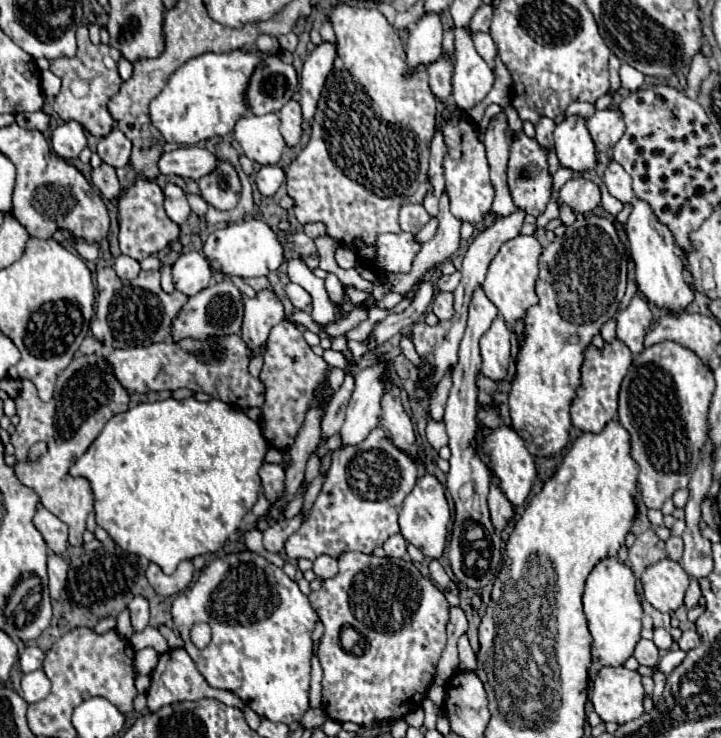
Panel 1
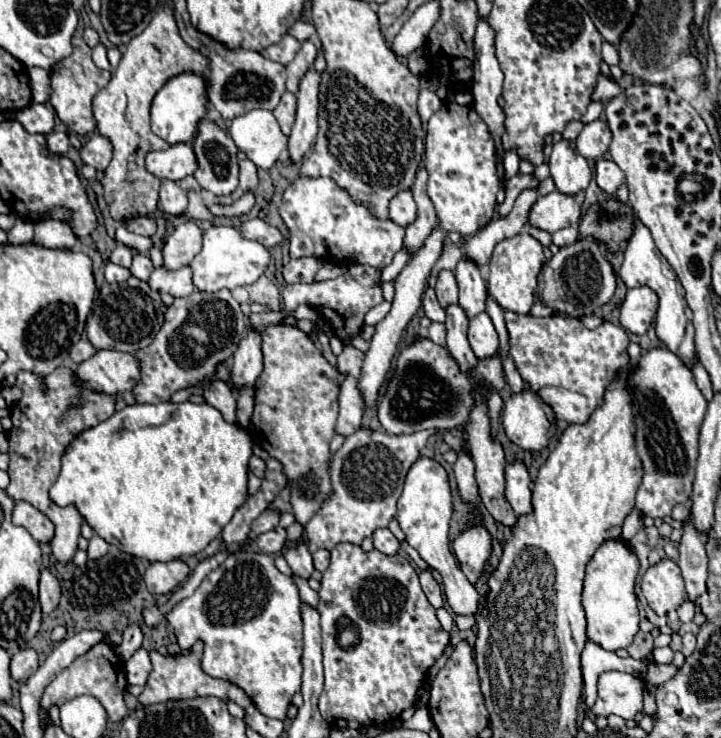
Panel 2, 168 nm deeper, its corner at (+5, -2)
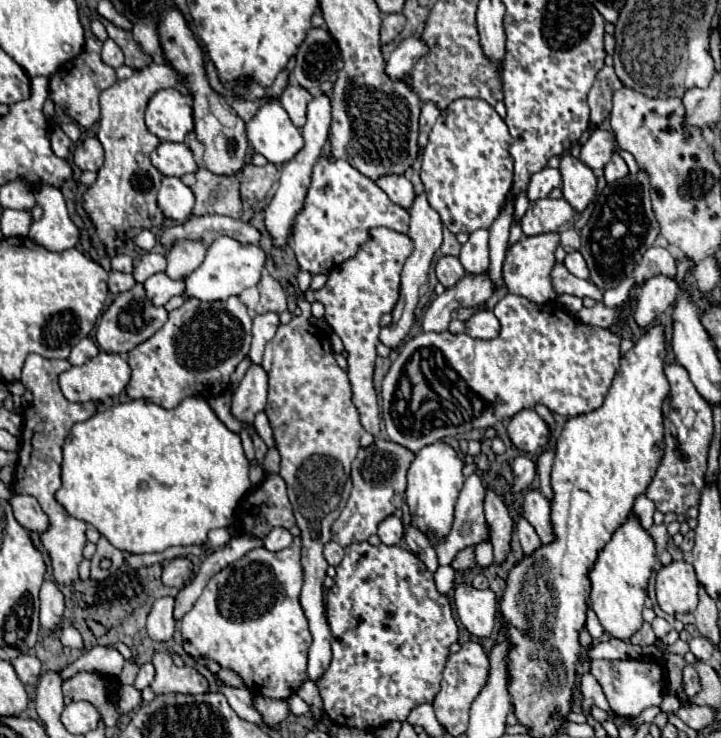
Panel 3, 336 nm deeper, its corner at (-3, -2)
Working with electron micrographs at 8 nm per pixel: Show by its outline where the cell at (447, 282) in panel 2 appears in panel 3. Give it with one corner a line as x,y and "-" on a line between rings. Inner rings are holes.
445,255
437,261
435,273
437,273
439,283
443,283
445,287
453,287
453,283
457,283
457,279
461,279
461,275
465,275
465,269
457,257

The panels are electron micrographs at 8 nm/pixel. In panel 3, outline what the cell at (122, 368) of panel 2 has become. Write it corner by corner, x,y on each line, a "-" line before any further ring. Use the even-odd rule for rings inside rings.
99,351
89,363
71,367
59,375
59,385
69,401
105,401
119,395
131,379
129,365
121,355

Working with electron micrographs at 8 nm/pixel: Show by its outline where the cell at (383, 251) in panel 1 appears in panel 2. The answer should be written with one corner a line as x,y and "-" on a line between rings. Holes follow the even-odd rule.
299,177
285,191
279,213
289,229
291,257
315,255
325,259
327,255
339,263
361,263
375,269
387,267
395,253
403,249
405,229
395,225
391,219
379,221
369,215
367,207
361,207
345,195
331,179
305,179

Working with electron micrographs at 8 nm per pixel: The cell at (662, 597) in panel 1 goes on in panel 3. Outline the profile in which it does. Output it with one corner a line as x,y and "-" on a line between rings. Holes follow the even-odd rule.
671,561
657,573
657,603
669,615
695,611
697,591
695,571
685,561

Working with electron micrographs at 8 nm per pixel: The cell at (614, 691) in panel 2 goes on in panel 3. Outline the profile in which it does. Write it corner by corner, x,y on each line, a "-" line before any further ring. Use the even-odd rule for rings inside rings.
599,659
591,663
591,673
603,685
609,707
617,717
637,717
647,707
659,707
663,701
663,667
651,659
623,659
609,661

